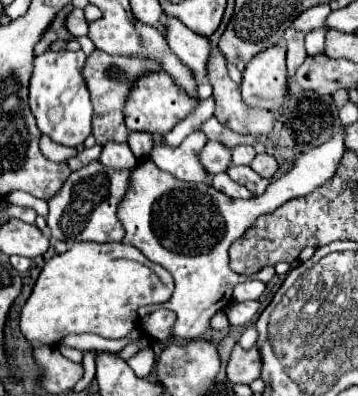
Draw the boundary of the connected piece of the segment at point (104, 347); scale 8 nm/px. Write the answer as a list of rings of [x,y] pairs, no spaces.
[[[81,333],[81,335],[69,335],[63,337],[59,341],[59,345],[65,347],[75,347],[79,351],[87,351],[87,349],[97,349],[97,351],[121,351],[125,345],[129,343],[129,339],[103,339],[99,335],[91,335],[91,333]]]

